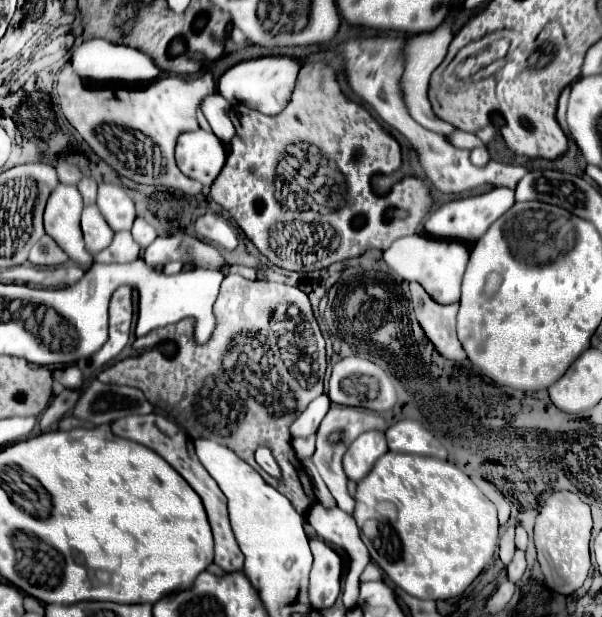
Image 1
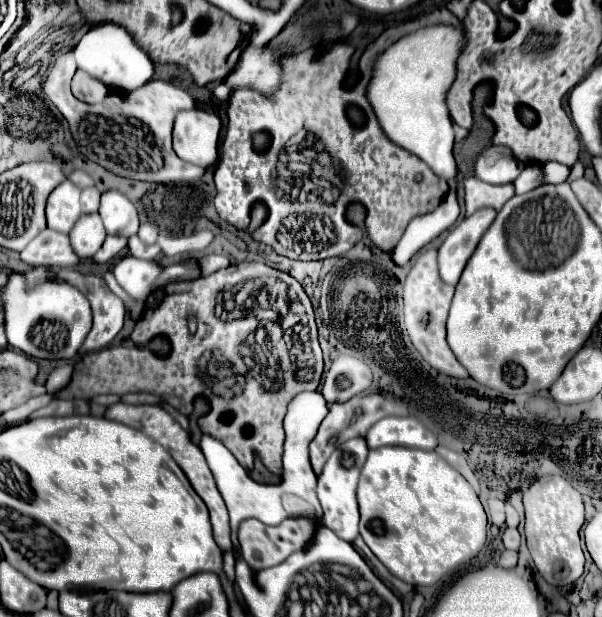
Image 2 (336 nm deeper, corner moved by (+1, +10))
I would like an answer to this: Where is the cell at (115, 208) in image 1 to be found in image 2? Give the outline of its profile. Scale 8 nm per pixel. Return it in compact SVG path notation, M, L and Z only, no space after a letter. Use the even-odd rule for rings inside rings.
M108 190L102 194L100 216L108 234L130 238L138 232L136 206L118 190Z

